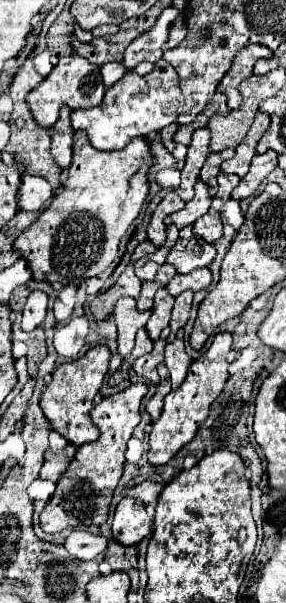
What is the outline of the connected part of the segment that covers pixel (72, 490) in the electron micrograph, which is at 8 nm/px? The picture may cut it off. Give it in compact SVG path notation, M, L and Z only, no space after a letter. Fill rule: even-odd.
M131 384L127 390L103 398L99 404L93 406L91 418L99 428L101 436L95 442L83 444L77 448L73 460L69 462L67 470L57 482L53 498L47 502L45 510L41 512L41 528L49 534L61 532L65 528L87 528L87 526L101 526L107 522L109 506L113 500L113 490L119 484L125 464L125 450L127 440L131 438L135 426L139 424L139 406L141 398L147 394L145 384Z

